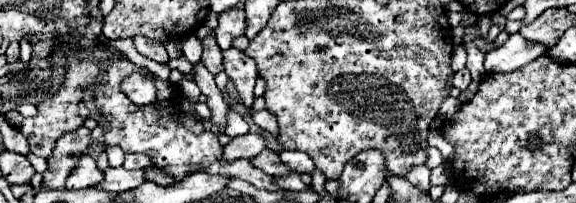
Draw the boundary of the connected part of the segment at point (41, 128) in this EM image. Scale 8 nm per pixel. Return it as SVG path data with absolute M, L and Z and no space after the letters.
M74 58L68 60L68 74L66 74L66 82L60 88L60 92L56 96L48 98L46 102L38 104L38 116L24 118L24 122L22 122L20 132L28 138L30 148L32 148L32 154L42 156L42 158L48 158L52 154L54 146L56 146L56 140L62 134L72 132L72 130L78 130L84 124L84 118L78 112L78 102L82 100L84 92L88 90L90 80L96 78L98 74L100 74L100 64L96 60L82 60L82 62L78 62Z

